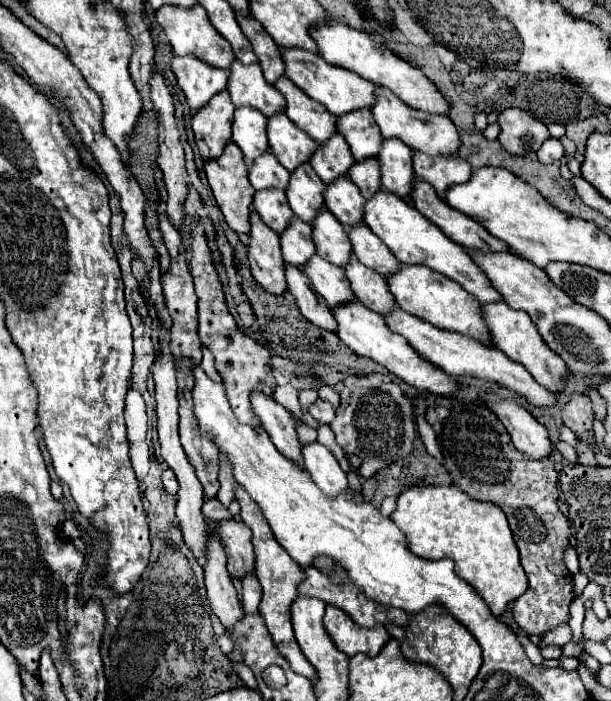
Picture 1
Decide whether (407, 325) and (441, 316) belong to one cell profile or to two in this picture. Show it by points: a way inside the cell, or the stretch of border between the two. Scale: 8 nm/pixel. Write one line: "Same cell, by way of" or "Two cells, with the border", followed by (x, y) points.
Two cells, with the border (396, 305), (407, 314), (417, 316), (417, 318), (421, 318), (421, 320), (428, 322), (439, 330), (458, 332), (463, 336), (470, 336), (473, 340)

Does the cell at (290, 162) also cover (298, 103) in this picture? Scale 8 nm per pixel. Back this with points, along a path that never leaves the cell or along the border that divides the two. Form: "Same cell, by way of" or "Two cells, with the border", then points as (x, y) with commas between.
Two cells, with the border (284, 112), (289, 117), (289, 120), (292, 120), (303, 132), (306, 132), (320, 145)

